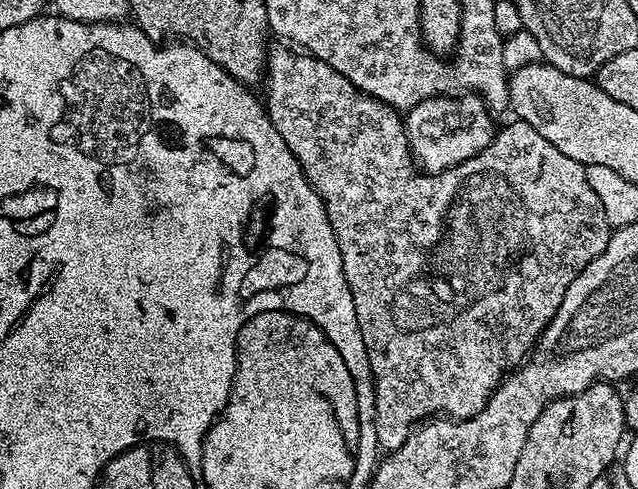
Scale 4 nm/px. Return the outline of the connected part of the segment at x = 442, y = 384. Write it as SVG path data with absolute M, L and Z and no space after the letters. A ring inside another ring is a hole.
M286 45L278 46L282 47L271 46L266 57L266 74L264 76L266 95L264 94L264 106L268 117L272 121L272 125L276 129L276 133L280 133L280 137L284 137L284 145L288 145L288 149L292 149L296 161L300 161L304 177L308 177L312 189L316 189L316 193L322 199L324 209L328 213L328 221L332 225L332 233L336 233L336 245L340 245L340 261L344 265L344 277L348 281L348 289L352 289L352 305L356 305L356 321L360 321L360 333L364 333L364 345L368 349L368 361L374 374L376 441L383 452L389 453L400 449L400 445L404 445L404 441L410 436L411 431L419 423L429 420L431 417L470 419L476 413L480 413L480 409L484 409L484 405L490 400L490 396L498 388L499 383L515 367L521 367L524 360L533 351L534 344L541 337L543 329L552 321L556 309L560 309L560 301L564 301L564 293L568 289L568 285L572 285L572 281L576 281L578 274L596 257L600 257L600 253L604 253L604 249L608 245L612 234L612 228L608 217L604 217L604 205L600 205L600 197L596 197L596 192L593 191L592 185L588 185L586 168L582 164L572 161L572 157L567 157L565 153L560 153L560 149L556 149L556 145L552 145L552 141L547 141L544 137L540 137L540 133L536 133L536 129L532 129L532 125L528 125L523 119L515 118L513 120L514 123L508 124L503 131L501 128L495 134L494 142L489 143L480 153L476 153L476 157L468 157L468 161L464 161L455 167L449 167L439 175L428 175L419 170L414 162L413 155L410 154L410 142L406 136L406 125L403 116L399 112L395 111L393 107L390 107L386 103L374 99L371 95L366 95L364 92L356 90L340 73L336 73L336 69L332 69L330 65L324 61L320 61L315 55L299 53L297 50L291 49Z

